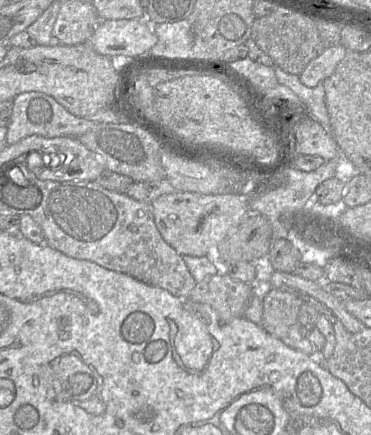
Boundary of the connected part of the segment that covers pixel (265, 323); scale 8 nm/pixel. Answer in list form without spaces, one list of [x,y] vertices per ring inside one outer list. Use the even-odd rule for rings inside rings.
[[[271,288],[263,298],[261,326],[288,347],[315,356],[312,344],[300,332],[298,315],[302,304],[298,296]]]

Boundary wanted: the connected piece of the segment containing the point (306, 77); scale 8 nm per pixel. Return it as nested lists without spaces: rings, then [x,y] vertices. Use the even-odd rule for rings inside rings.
[[[342,45],[326,48],[318,57],[310,61],[299,75],[301,83],[309,88],[323,83],[345,59],[347,52],[348,50]]]

